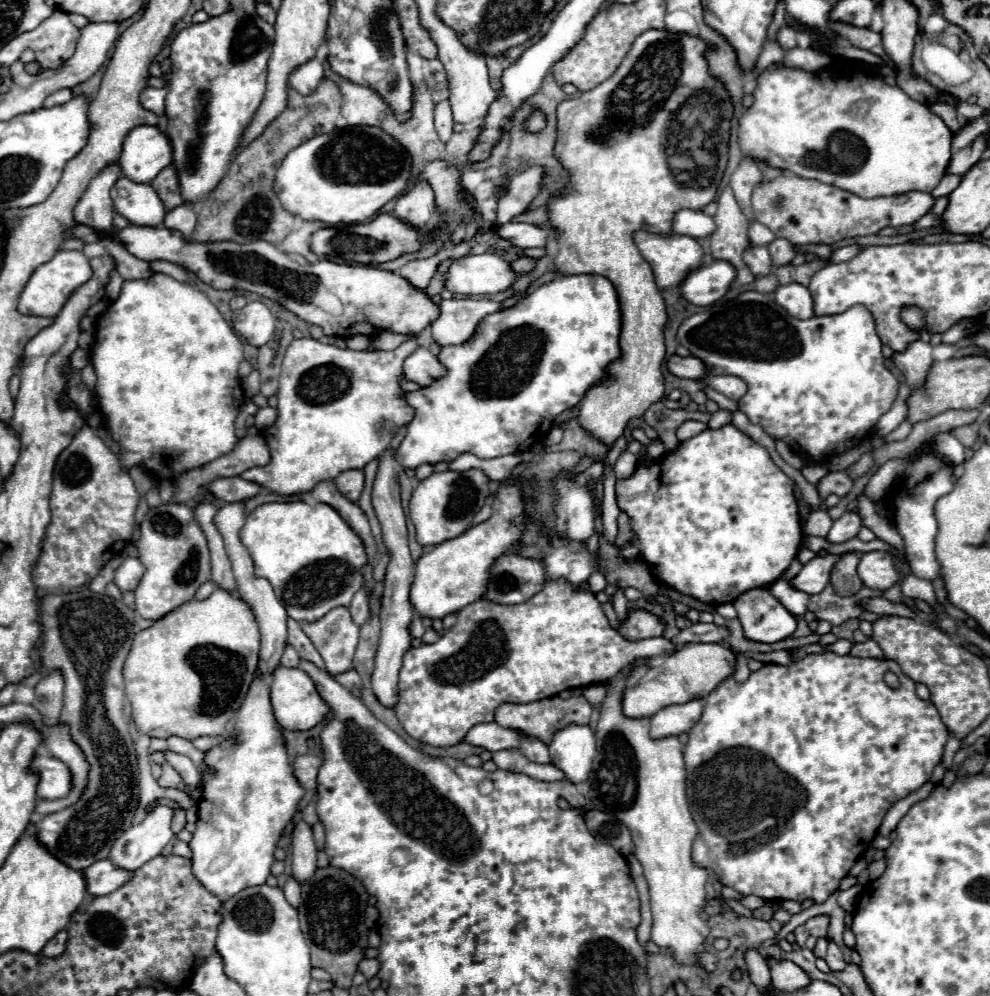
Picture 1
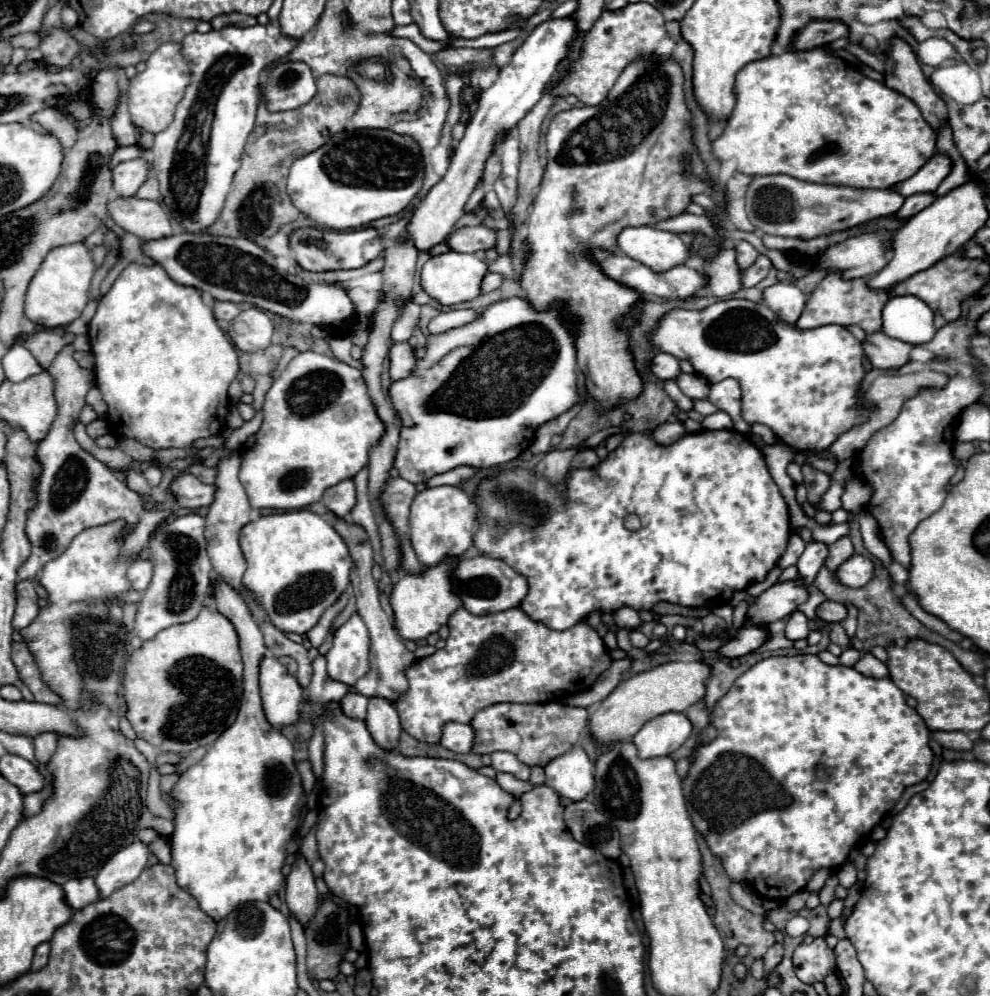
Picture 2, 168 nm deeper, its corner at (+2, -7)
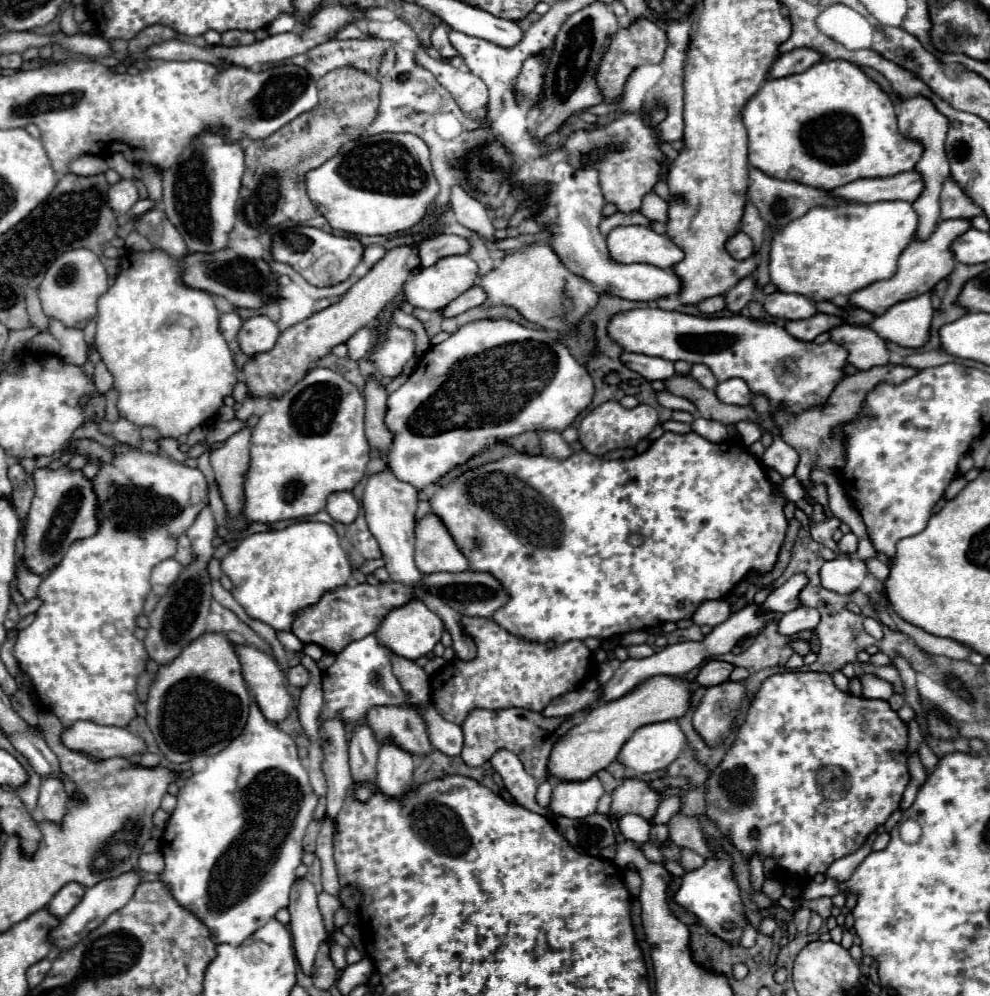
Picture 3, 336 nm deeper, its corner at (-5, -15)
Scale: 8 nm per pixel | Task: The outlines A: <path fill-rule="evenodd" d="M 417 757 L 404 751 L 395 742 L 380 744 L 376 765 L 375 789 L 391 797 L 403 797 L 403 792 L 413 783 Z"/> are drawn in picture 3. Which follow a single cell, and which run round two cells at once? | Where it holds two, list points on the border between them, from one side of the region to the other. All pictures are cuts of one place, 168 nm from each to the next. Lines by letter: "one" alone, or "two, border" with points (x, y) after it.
A: one

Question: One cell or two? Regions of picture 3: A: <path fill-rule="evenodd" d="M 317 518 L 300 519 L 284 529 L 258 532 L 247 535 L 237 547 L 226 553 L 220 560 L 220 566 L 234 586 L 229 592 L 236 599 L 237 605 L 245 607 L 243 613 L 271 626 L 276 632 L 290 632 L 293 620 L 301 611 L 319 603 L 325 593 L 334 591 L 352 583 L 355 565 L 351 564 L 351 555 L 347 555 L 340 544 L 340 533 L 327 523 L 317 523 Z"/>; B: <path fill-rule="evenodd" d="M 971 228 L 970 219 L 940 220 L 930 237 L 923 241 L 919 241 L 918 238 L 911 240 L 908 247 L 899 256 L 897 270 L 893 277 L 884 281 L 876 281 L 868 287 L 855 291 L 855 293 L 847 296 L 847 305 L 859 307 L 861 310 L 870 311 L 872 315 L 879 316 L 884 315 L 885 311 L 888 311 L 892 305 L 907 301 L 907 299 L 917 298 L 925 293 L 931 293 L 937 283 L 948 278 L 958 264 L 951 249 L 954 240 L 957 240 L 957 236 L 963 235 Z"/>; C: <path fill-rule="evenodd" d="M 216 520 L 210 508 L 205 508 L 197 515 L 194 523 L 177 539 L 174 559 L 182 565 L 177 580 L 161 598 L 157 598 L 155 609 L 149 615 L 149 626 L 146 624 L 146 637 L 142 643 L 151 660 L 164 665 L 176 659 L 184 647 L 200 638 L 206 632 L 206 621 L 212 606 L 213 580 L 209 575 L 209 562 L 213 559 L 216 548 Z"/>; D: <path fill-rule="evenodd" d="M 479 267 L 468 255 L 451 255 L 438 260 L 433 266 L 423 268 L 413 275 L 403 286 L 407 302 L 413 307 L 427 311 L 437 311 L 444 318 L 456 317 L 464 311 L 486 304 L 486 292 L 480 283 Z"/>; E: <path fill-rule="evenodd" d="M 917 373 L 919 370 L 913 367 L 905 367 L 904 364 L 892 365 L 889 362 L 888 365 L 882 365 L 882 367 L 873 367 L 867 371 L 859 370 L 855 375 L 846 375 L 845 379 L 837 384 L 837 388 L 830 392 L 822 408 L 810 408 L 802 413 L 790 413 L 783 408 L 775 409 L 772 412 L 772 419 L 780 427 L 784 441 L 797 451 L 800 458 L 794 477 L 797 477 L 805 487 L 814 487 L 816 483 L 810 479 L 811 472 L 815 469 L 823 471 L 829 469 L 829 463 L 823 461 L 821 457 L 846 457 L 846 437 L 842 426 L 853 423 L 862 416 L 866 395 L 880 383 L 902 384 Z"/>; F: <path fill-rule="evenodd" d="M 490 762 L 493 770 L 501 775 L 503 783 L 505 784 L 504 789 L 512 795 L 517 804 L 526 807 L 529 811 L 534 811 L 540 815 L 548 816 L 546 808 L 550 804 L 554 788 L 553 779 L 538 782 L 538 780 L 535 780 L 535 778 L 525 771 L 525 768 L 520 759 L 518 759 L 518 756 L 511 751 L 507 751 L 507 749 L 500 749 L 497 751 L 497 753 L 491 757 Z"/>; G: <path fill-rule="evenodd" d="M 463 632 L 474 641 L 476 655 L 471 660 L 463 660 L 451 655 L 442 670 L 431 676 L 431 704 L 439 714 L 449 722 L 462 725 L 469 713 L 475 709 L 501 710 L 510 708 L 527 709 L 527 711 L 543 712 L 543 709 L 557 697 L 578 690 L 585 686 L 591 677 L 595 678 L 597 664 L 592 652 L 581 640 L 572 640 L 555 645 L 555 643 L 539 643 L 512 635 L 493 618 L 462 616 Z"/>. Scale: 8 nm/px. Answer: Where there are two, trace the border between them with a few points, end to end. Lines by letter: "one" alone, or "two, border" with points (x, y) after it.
A: one
B: one
C: two, border (186, 534), (189, 539), (191, 559), (182, 566)
D: two, border (478, 282), (459, 294), (439, 311)
E: one
F: two, border (538, 782), (535, 799), (542, 806), (546, 807)
G: one

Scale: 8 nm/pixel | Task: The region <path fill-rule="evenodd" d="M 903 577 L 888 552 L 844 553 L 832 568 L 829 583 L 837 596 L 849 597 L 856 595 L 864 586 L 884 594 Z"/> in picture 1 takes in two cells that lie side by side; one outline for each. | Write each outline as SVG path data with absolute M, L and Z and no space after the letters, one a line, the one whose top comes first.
M885 551L865 552L860 554L858 576L868 589L885 593L894 584L900 583L904 574L898 570L890 553Z
M844 553L842 559L832 568L829 583L837 596L854 596L864 587L857 571L860 557L858 553Z

